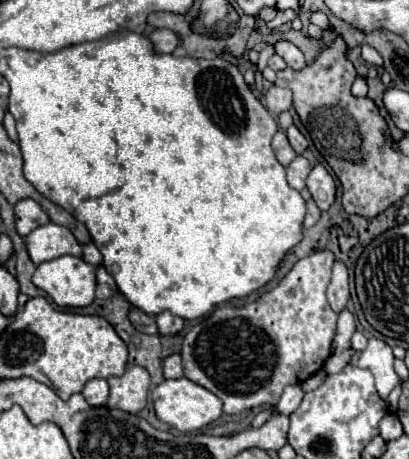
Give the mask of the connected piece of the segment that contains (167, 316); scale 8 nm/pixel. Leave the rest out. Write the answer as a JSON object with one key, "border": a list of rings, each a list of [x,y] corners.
{"border":[[[169,311],[157,315],[155,319],[157,319],[157,325],[159,325],[159,333],[161,335],[177,335],[183,329],[183,319],[171,315]]]}

